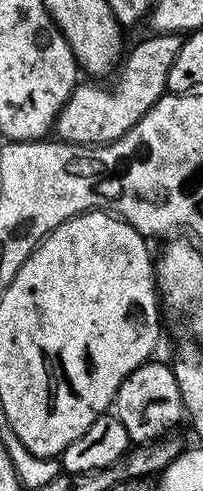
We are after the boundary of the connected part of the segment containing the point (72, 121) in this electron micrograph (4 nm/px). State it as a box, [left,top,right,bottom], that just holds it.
[54,33,182,145]

